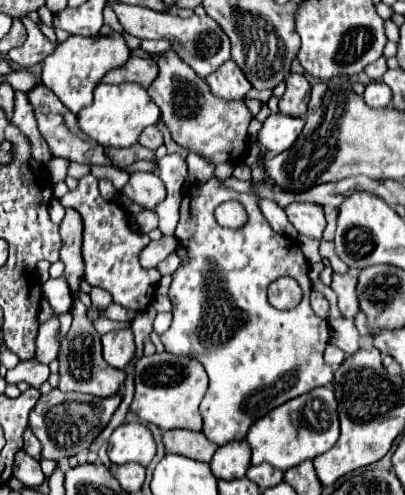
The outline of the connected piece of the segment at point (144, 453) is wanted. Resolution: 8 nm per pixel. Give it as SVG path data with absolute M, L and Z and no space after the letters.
M123 423L109 437L107 455L115 465L133 461L147 467L155 457L153 435L141 423Z

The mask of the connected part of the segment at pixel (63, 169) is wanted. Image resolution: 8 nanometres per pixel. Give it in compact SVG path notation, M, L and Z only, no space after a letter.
M51 159L49 165L47 165L47 171L49 171L49 177L51 177L51 183L59 183L59 181L65 181L65 175L67 175L67 161L65 159Z

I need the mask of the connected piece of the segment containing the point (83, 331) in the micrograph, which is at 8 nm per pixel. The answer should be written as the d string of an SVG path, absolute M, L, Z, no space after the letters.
M75 299L73 303L73 325L67 337L61 341L59 349L59 389L61 391L81 391L95 397L109 397L117 393L125 381L125 371L111 367L101 355L101 335L95 331L93 323L85 317L85 305Z

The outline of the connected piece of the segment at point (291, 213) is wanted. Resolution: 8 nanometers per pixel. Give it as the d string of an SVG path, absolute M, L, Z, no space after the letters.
M291 203L285 207L285 213L301 235L321 239L321 233L327 225L323 207L319 207L315 203Z

